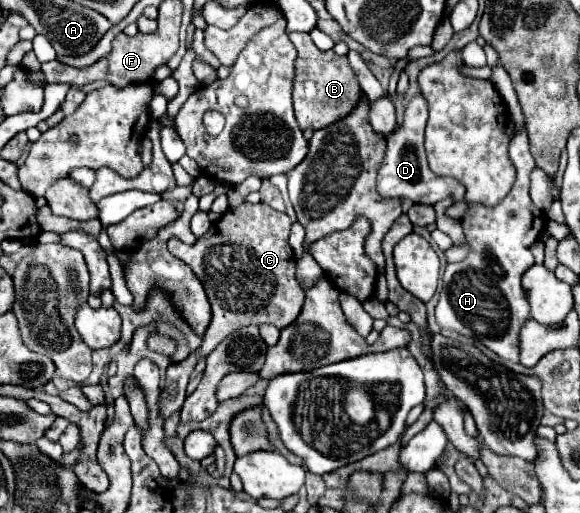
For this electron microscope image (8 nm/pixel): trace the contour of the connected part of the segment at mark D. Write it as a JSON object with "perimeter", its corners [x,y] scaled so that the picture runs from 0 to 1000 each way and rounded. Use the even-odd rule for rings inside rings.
{"perimeter":[[[719,183],[705,195],[695,226],[695,242],[667,265],[667,296],[650,343],[650,374],[664,386],[705,386],[719,398],[750,398],[764,386],[798,390],[802,363],[778,343],[753,343],[736,327],[729,257],[736,242],[736,195]]]}

